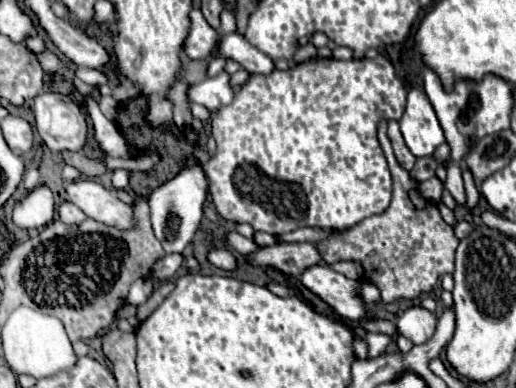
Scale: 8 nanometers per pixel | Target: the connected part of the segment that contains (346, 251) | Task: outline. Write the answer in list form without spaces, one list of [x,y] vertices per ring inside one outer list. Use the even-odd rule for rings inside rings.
[[[381,120],[378,124],[377,137],[388,162],[393,180],[392,202],[390,202],[388,210],[382,212],[382,214],[378,214],[378,216],[372,216],[372,218],[362,220],[354,228],[332,232],[328,238],[318,240],[314,244],[316,244],[320,256],[324,258],[326,264],[334,264],[334,262],[342,262],[342,260],[358,262],[364,268],[364,280],[370,282],[370,284],[374,284],[374,286],[378,286],[380,296],[382,296],[384,302],[394,302],[394,300],[400,300],[400,298],[408,298],[410,300],[410,298],[420,296],[422,292],[430,292],[432,286],[438,282],[440,276],[452,274],[454,272],[454,250],[458,246],[458,238],[454,236],[454,228],[448,226],[442,220],[438,206],[434,202],[422,198],[422,194],[418,190],[420,182],[414,180],[410,176],[410,172],[406,172],[404,168],[398,166],[398,161],[395,158],[394,151],[387,136],[387,127],[388,121]]]

